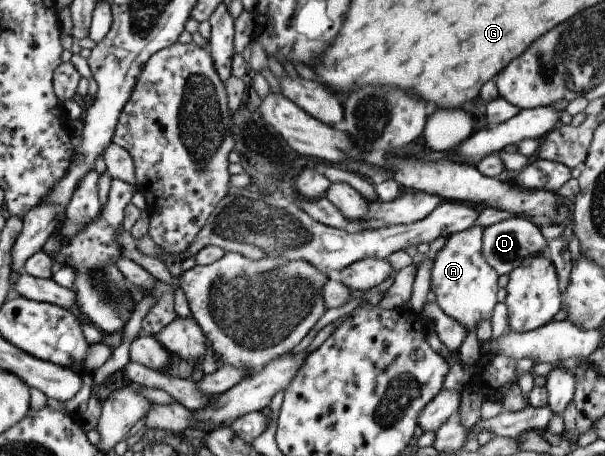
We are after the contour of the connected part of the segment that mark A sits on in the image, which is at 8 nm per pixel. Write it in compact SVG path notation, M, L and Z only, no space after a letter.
M473 225L446 236L430 265L430 289L435 294L434 303L447 317L463 326L465 335L468 331L475 331L481 321L490 319L496 304L498 275L481 255L482 231L481 226Z

